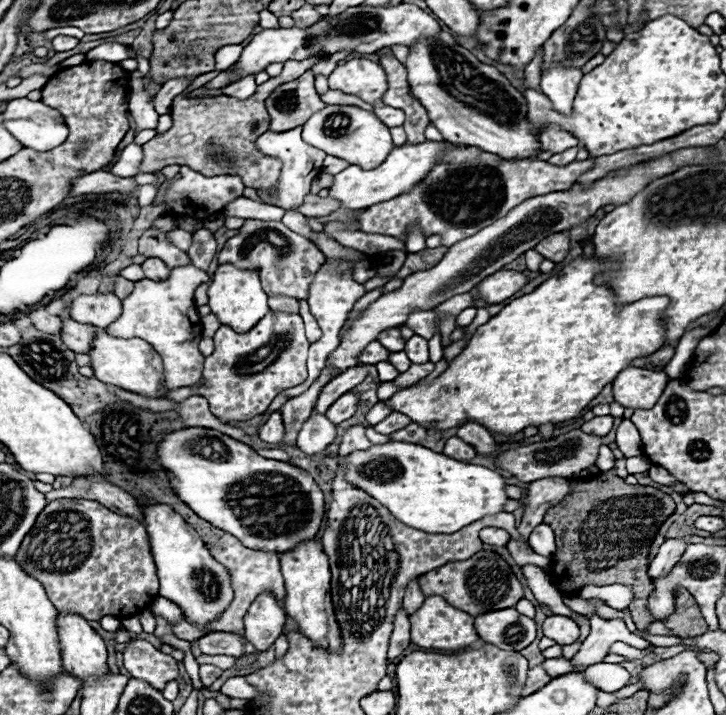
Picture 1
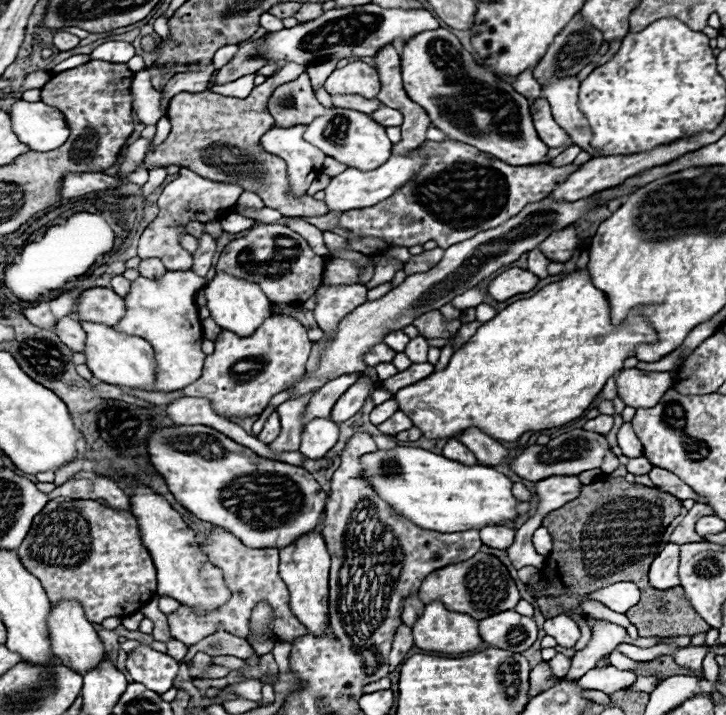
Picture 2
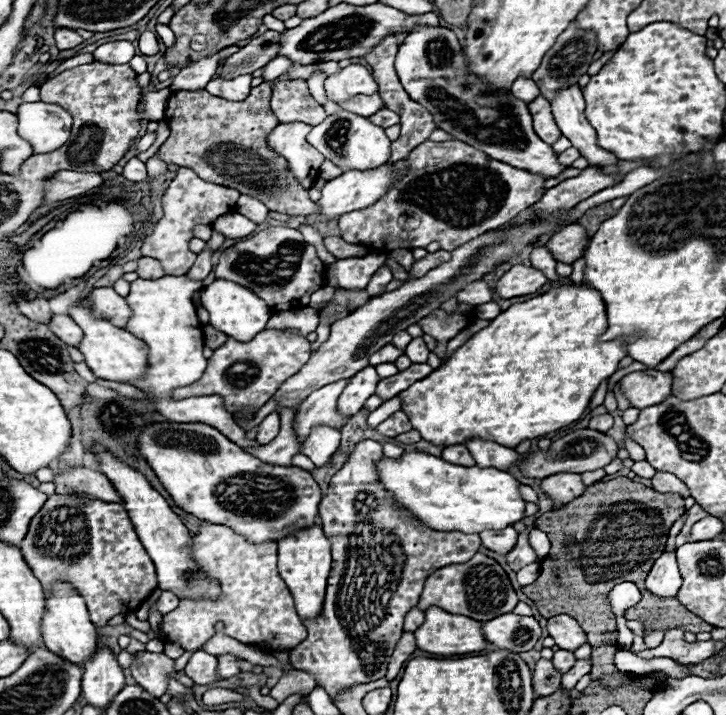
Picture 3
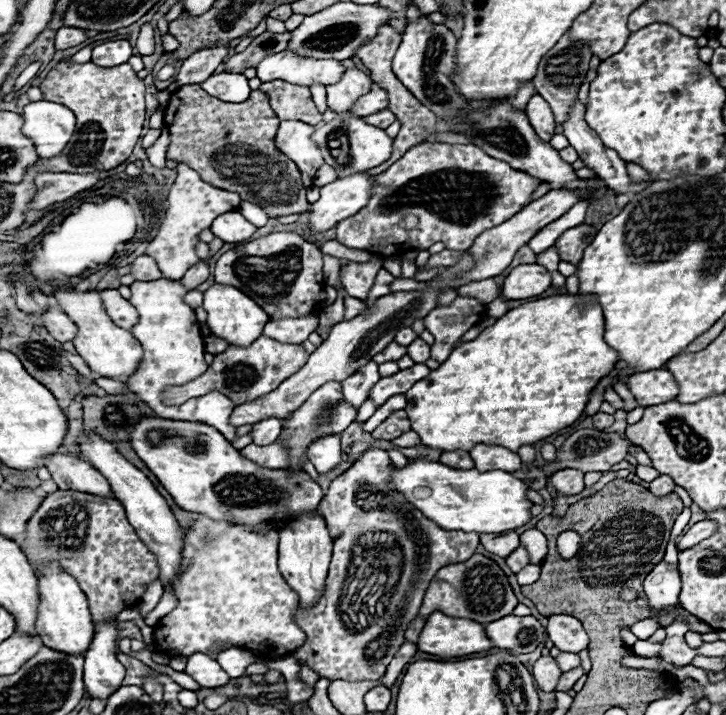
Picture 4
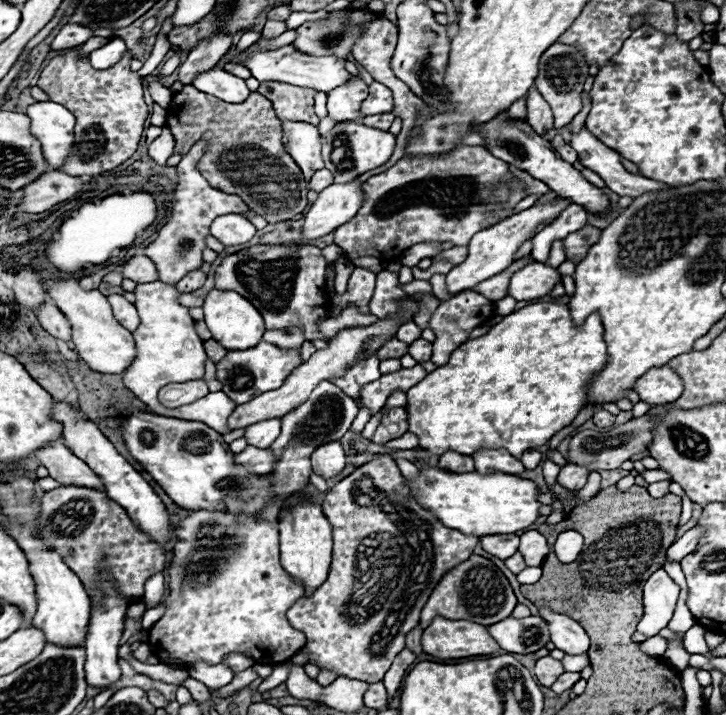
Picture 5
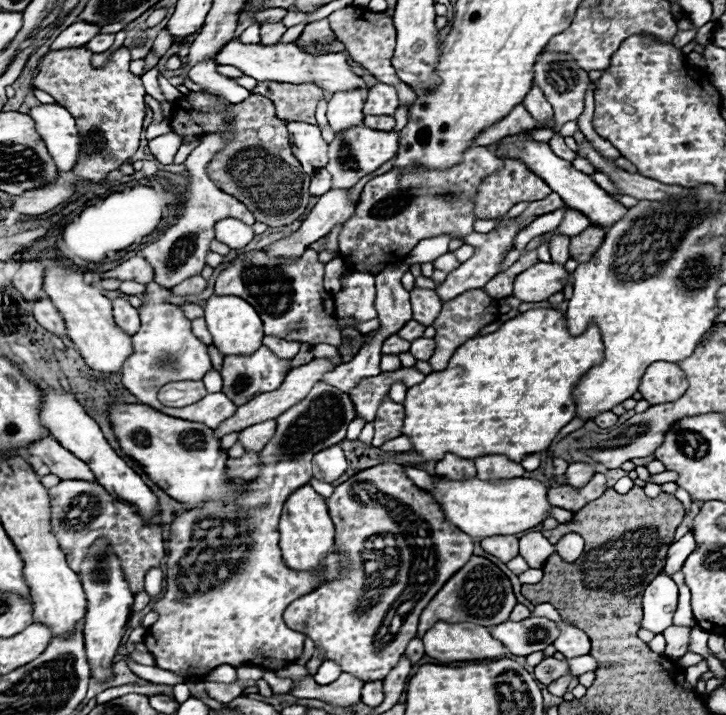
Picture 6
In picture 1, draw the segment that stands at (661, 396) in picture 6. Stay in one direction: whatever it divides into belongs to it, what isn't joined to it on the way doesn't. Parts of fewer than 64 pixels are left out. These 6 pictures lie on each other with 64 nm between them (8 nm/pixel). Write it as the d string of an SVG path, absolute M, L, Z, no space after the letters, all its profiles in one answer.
M626 368L612 382L614 400L624 408L652 408L664 392L666 382L664 372Z

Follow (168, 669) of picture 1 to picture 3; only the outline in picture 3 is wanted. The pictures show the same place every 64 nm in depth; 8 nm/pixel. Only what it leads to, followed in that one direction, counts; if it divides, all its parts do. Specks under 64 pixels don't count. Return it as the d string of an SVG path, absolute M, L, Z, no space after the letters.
M136 652L136 662L130 666L130 672L134 680L146 688L152 696L162 696L168 688L168 680L172 678L174 660L166 654L154 654L154 652Z

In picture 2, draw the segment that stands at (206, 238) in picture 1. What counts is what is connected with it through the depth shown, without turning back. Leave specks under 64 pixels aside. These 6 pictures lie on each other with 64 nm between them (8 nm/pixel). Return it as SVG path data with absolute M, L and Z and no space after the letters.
M202 234L198 238L198 248L192 252L192 258L194 258L192 270L198 272L200 276L206 276L214 252L216 252L216 240L210 234Z

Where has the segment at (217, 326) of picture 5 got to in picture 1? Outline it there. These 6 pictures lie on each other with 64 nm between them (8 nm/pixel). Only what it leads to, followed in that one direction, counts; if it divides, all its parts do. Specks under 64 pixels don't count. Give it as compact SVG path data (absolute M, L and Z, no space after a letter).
M220 264L214 282L208 290L208 306L218 316L222 324L230 324L236 332L246 332L246 328L252 328L266 312L268 312L268 296L260 286L260 276L256 270L242 270L234 264Z

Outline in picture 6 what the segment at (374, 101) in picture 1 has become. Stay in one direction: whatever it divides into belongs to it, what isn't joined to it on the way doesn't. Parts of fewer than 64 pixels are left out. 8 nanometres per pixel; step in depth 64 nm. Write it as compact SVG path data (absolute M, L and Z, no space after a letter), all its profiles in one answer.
M366 88L334 92L328 102L328 122L334 132L362 124L362 108L366 102Z

